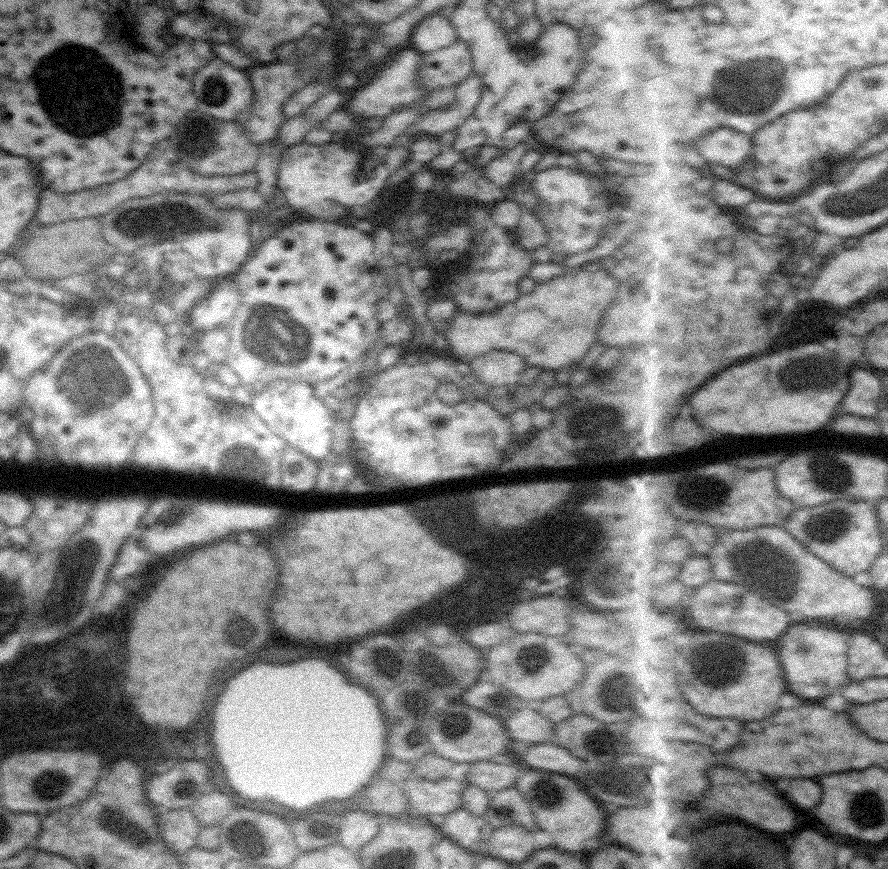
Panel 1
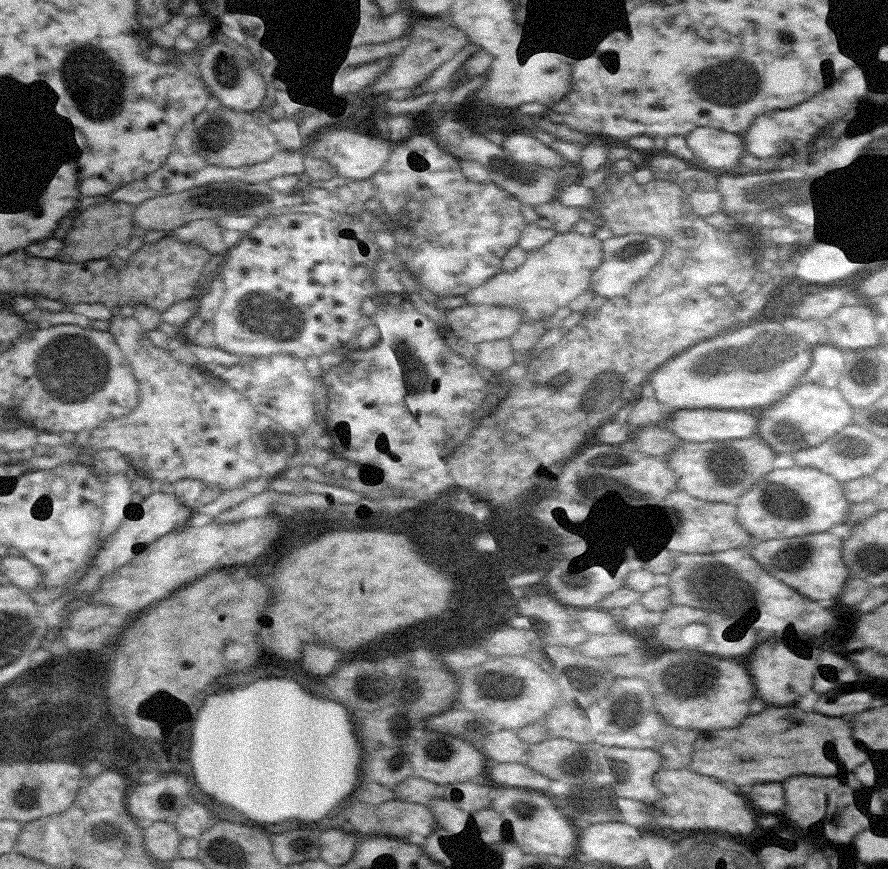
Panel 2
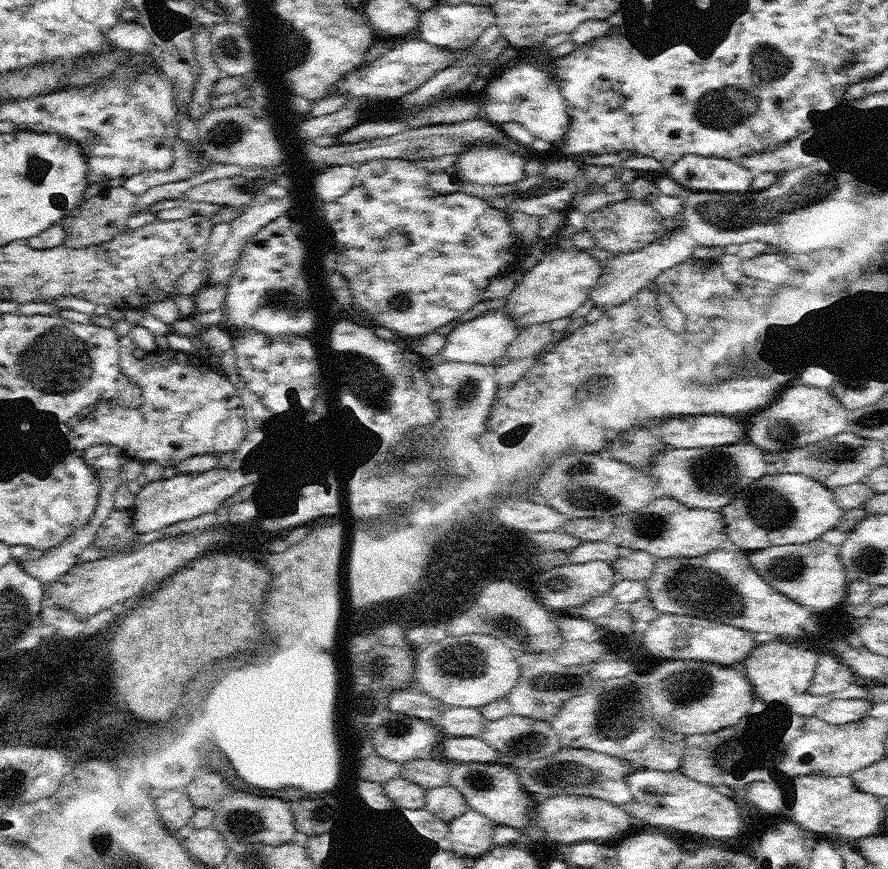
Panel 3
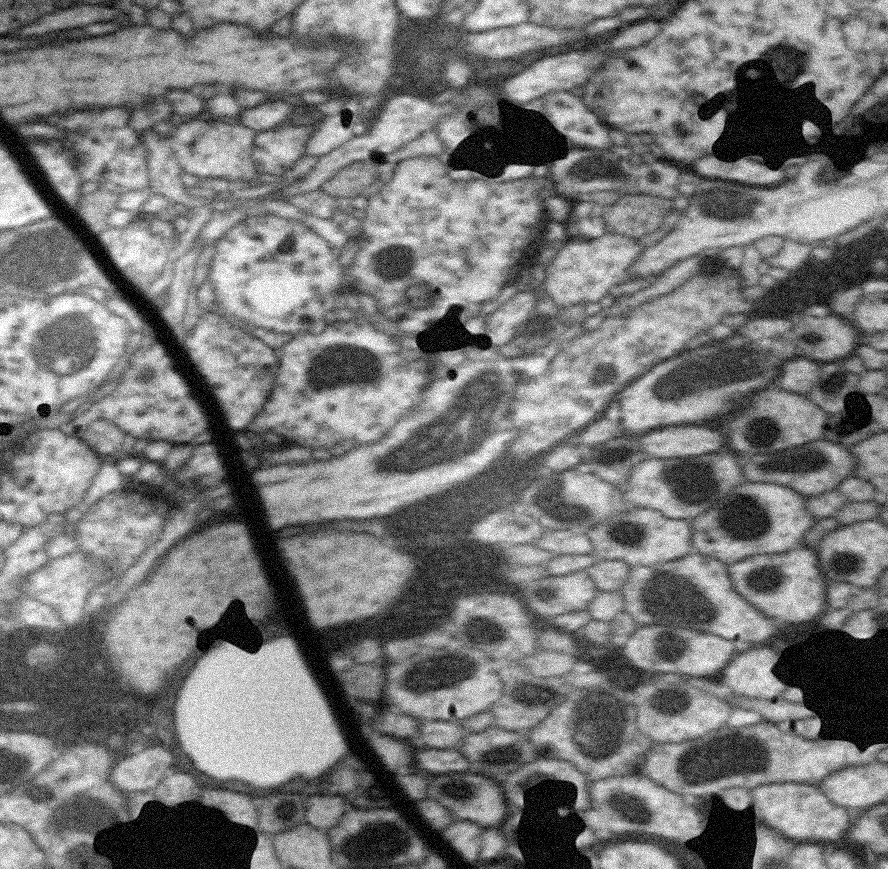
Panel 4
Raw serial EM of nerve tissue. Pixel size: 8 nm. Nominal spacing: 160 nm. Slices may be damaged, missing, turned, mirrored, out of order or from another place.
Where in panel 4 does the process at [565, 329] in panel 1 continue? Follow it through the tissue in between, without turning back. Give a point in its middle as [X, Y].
[587, 267]

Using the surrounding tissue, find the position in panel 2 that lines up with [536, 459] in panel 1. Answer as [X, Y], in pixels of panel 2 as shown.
[513, 417]

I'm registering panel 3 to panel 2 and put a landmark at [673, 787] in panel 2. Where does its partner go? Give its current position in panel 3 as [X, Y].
[676, 795]

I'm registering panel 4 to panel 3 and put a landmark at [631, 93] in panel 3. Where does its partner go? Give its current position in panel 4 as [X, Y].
[647, 87]

